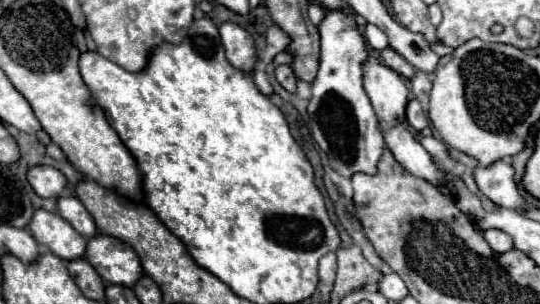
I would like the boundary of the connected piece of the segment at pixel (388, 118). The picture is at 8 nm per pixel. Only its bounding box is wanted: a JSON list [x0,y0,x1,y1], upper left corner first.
[365,56,445,186]

